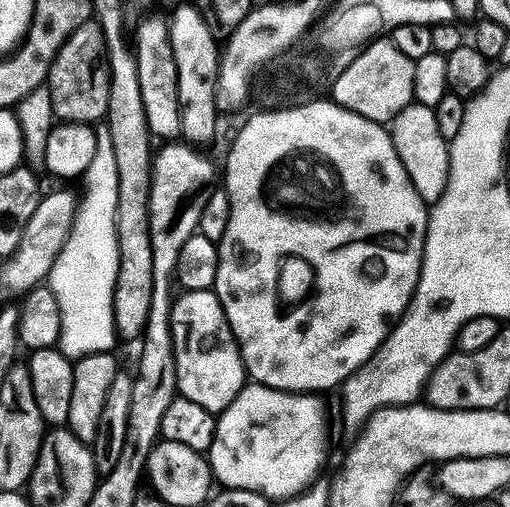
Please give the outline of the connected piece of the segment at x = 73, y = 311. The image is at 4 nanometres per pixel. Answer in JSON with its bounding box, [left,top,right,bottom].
[48,124,118,360]

